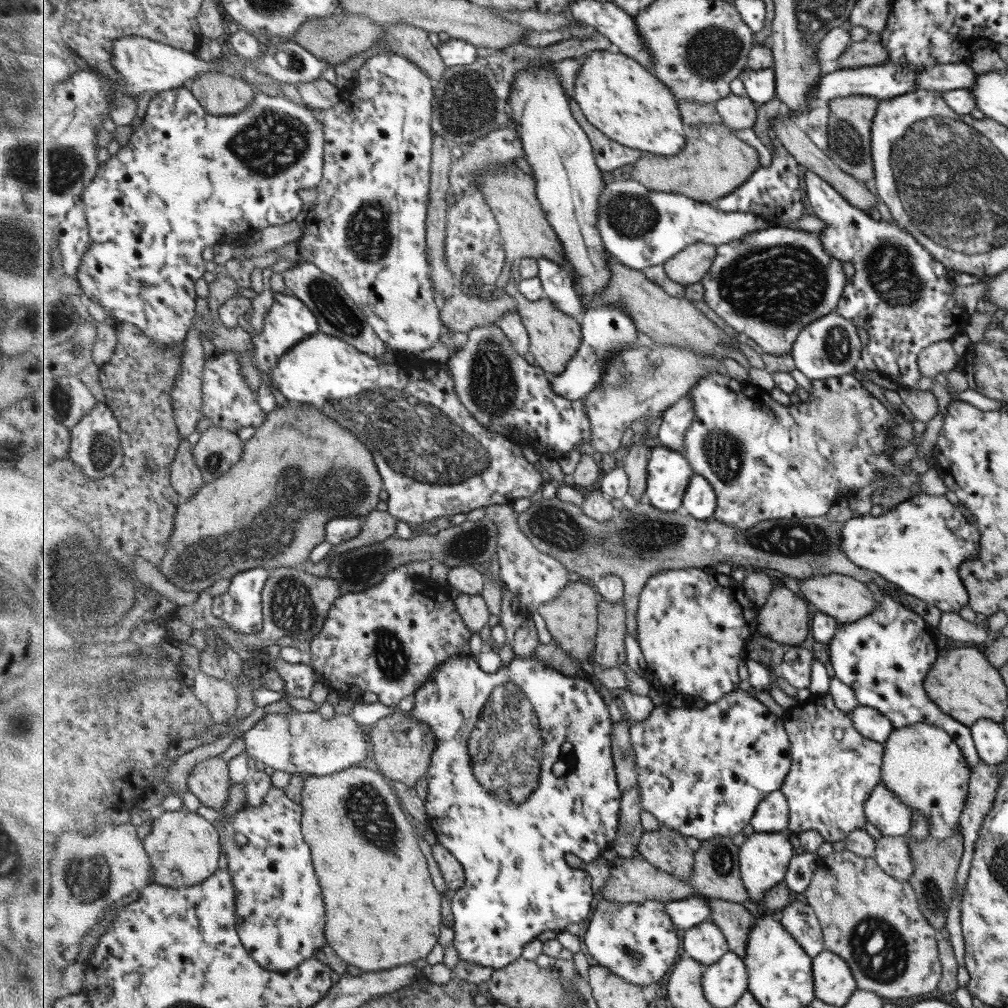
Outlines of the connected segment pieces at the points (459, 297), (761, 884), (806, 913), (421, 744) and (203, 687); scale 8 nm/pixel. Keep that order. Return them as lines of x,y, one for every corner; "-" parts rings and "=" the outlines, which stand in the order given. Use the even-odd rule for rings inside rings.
457,291
441,310
441,319
443,319
444,326
451,327
453,332
469,333
473,328
479,328
485,324
496,324
503,314
513,311
518,311
518,303
513,296
504,293
493,295
487,302
486,298
472,298
472,296
=
789,830
779,833
755,832
740,846
741,878
749,889
749,900
754,904
765,902
765,893
786,879
789,865
796,856
790,836
=
795,901
781,913
780,921
811,957
825,950
823,930
808,903
=
399,712
393,716
380,719
376,724
369,725
367,727
368,736
370,736
371,756
375,759
374,767
381,770
381,773
389,778
393,782
405,783
411,788
417,786
417,782
421,778
426,778
431,767
431,754
433,750
437,749
437,738
435,732
430,729
429,724
422,722
419,718
413,718
411,714
405,716
405,714
=
200,671
196,674
194,693
208,707
216,724
224,724
233,718
237,710
237,690
229,679
215,678

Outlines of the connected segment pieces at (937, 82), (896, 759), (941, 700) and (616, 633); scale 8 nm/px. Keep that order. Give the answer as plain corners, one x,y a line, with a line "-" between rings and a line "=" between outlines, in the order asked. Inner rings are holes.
947,63
919,69
915,78
915,89
929,89
945,92
957,88
969,89
975,84
975,73
967,64
=
921,724
894,728
883,744
883,756
881,758
881,781
883,787
893,791
909,809
921,811
929,823
929,836
936,840
948,838
959,822
959,813
965,805
967,797
968,779
970,770
966,766
965,758
953,740
941,728
931,724
=
980,647
938,649
929,672
923,677
923,690
938,710
962,726
971,727
977,720
1002,723
1006,714
1007,686
998,669
987,662
=
625,599
615,603
602,600
600,603
600,628
598,629
595,668
617,668
627,662
625,636
628,634
628,610

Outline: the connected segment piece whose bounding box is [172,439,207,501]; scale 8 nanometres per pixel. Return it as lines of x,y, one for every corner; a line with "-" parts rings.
183,440
172,466
172,485
183,501
191,499
207,483
193,457
193,448
189,440

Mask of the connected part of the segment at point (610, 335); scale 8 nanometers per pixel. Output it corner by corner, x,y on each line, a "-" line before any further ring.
593,307
584,311
580,323
584,333
584,340
577,351
573,361
568,363
565,373
561,375
549,375
552,380
553,390
563,398
569,400
585,399
593,390
598,390
599,381
603,381
604,366
608,360
612,360
617,353
629,347
635,347
639,343
639,330
629,316
629,312
620,307

